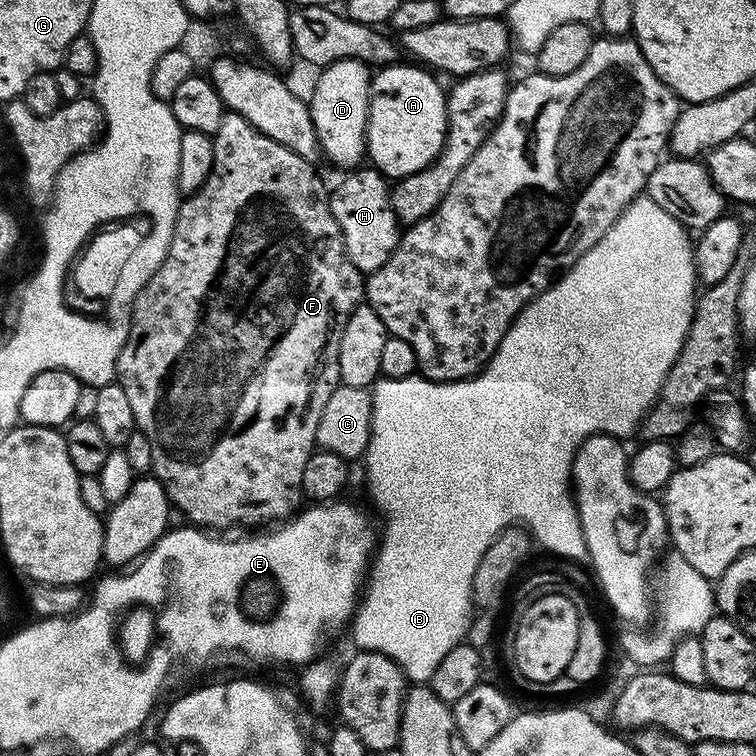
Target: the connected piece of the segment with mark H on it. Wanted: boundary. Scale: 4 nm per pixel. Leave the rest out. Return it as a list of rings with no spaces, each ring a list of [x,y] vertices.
[[[364,167],[349,171],[345,175],[348,177],[337,188],[331,189],[328,201],[342,230],[350,262],[354,262],[354,266],[361,274],[371,274],[378,271],[392,257],[393,250],[400,243],[402,225],[392,205],[389,177],[383,172],[376,171],[375,167]]]

